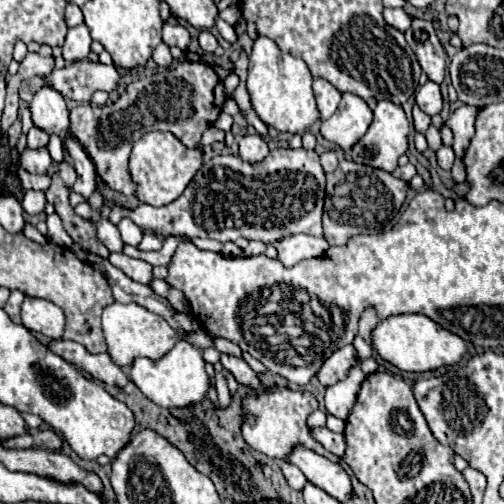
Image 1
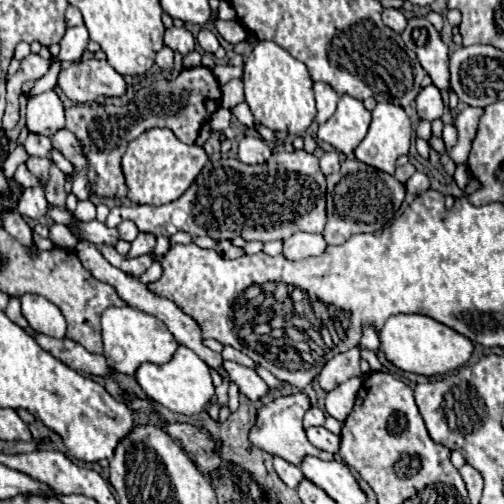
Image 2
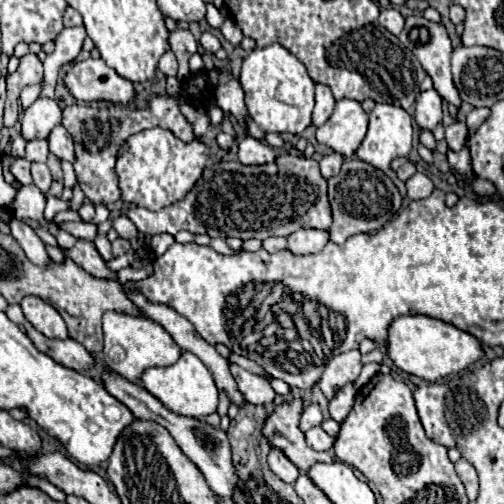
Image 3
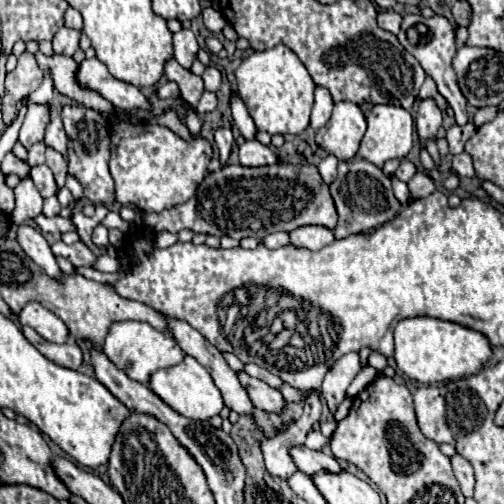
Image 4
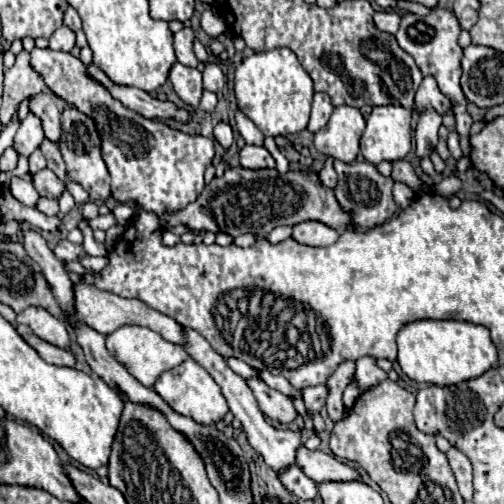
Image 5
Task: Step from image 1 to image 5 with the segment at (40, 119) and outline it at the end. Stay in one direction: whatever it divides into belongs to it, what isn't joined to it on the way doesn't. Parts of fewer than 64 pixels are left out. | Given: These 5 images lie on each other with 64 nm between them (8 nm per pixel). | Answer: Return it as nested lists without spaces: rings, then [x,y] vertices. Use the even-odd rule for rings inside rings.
[[[28,112],[28,116],[22,120],[16,138],[14,138],[14,150],[20,154],[30,156],[44,140],[44,130],[42,130],[42,120]]]

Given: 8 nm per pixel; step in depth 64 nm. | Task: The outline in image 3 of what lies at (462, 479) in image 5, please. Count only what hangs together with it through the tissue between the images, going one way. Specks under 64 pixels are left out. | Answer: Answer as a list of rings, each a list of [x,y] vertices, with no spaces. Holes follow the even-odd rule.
[[[462,458],[462,460],[456,462],[456,472],[458,472],[458,476],[462,478],[462,482],[464,482],[464,486],[466,486],[468,498],[474,502],[474,500],[478,498],[478,488],[480,488],[476,470],[472,468],[472,464],[468,464],[468,462]]]

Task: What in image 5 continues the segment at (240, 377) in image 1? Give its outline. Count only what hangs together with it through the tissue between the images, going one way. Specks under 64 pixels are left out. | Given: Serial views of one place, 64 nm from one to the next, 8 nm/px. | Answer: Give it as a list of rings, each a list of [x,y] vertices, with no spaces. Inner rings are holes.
[[[248,378],[246,380],[248,388],[252,390],[258,408],[272,420],[280,420],[280,422],[290,422],[296,416],[296,410],[290,402],[288,396],[284,396],[282,392],[272,390],[266,382],[262,382],[260,378]]]

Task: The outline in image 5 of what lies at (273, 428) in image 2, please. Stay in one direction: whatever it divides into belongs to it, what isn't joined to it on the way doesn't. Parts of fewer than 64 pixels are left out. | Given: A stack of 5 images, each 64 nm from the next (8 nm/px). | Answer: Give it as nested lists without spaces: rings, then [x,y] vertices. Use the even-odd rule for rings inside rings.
[[[298,448],[296,450],[296,466],[302,468],[302,472],[312,478],[316,484],[324,480],[358,480],[358,472],[350,468],[346,462],[338,462],[334,456],[328,456],[320,450],[308,450]]]

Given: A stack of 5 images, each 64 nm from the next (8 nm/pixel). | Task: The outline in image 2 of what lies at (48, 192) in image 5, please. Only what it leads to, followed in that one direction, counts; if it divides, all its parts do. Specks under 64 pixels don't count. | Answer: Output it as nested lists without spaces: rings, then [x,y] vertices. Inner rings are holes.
[[[30,156],[28,160],[26,160],[26,166],[28,166],[28,170],[34,174],[34,176],[38,176],[38,178],[42,178],[44,182],[48,180],[48,168],[50,168],[50,158],[38,158],[38,156]]]

